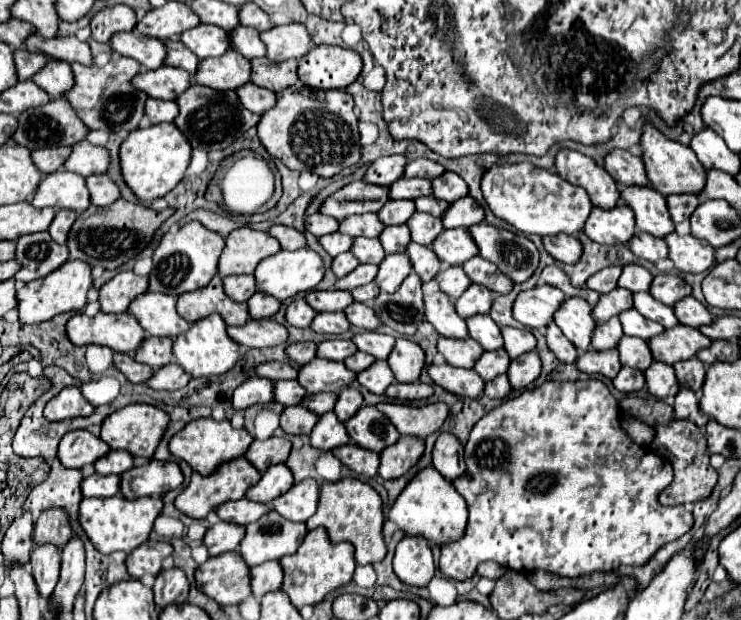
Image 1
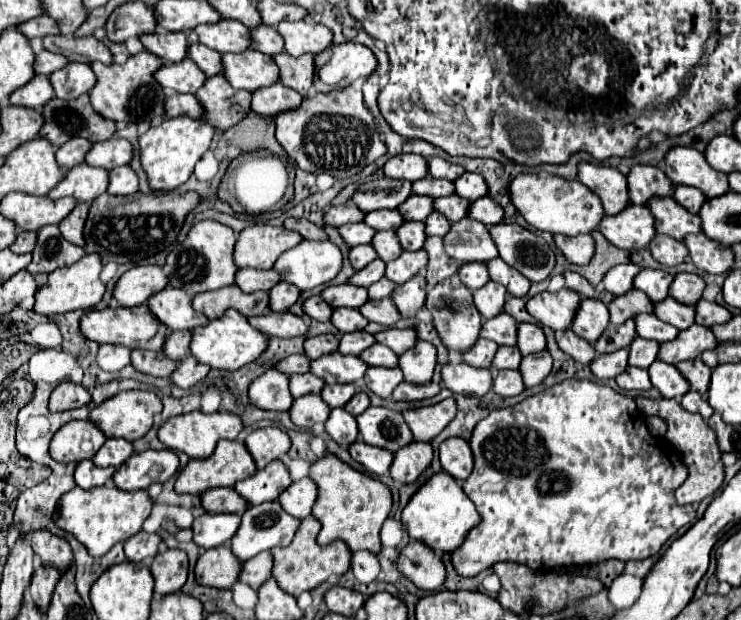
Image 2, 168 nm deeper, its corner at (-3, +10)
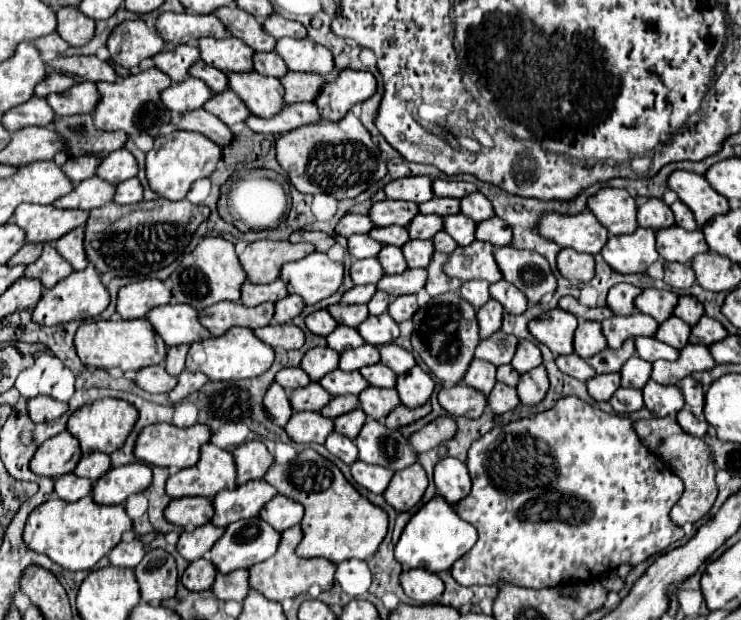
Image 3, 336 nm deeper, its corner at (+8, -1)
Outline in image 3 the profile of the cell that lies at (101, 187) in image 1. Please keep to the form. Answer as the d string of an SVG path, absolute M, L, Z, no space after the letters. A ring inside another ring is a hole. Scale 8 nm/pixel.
M131 178L117 184L117 192L113 198L115 204L137 204L141 200L143 200L143 186L139 178Z

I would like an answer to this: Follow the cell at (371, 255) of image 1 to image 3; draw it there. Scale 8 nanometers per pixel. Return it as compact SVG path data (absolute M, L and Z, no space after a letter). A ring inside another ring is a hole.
M385 246L377 258L381 260L387 274L399 274L399 272L407 270L405 256L403 256L401 248L397 248L397 246Z

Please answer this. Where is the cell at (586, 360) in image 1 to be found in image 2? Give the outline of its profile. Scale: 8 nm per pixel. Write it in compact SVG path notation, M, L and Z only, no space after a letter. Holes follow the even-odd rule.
M618 349L616 353L606 353L596 357L590 363L590 369L598 379L610 379L626 369L628 365L626 361L628 361L628 349Z

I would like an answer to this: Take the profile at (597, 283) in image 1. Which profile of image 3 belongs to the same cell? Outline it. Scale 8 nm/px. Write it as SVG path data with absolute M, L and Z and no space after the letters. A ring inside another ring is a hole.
M617 284L609 290L609 296L607 296L607 306L619 314L619 316L629 316L635 312L635 304L633 300L641 294L643 290L637 288L637 286L631 286L631 284Z

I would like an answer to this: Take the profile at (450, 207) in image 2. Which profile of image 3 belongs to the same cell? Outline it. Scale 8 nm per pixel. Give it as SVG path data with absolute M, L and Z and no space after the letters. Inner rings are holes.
M463 214L445 216L445 232L453 236L459 246L469 246L475 240L475 228L477 224Z

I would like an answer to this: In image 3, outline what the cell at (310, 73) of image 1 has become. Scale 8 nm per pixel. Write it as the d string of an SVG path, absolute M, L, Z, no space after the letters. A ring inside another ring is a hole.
M343 70L335 82L329 82L315 100L321 118L329 122L341 120L351 106L365 102L377 92L377 80L371 72Z

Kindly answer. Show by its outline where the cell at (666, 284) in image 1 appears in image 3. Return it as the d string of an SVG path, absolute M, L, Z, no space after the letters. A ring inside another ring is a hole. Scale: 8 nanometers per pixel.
M693 296L679 298L679 304L675 308L675 316L685 320L689 326L695 326L703 314L705 314L705 308L697 298L693 298Z

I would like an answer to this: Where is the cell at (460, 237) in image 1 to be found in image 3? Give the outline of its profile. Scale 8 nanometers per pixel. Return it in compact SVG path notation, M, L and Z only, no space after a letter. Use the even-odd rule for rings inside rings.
M473 242L469 248L457 248L445 266L451 278L467 280L487 280L489 284L501 280L501 270L497 268L493 246L485 242Z

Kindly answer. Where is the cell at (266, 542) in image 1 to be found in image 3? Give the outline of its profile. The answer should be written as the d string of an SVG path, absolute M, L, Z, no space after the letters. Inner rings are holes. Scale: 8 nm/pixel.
M249 518L249 520L237 520L233 524L229 524L223 532L223 536L213 544L211 552L209 552L209 560L215 564L215 568L221 574L233 572L237 568L251 568L257 562L263 562L267 558L271 558L277 552L281 534L277 530L273 530L267 522L263 522L261 518Z

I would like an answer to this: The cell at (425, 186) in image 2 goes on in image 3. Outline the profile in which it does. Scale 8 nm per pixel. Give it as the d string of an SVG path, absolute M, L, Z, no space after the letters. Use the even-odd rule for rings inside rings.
M433 198L425 204L419 204L421 214L439 214L439 216L449 216L461 212L459 200L457 198Z

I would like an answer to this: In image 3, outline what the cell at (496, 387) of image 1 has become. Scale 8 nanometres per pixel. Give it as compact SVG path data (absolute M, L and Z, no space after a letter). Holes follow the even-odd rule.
M497 382L495 388L493 388L493 392L489 394L489 408L495 414L505 414L505 412L513 410L517 404L519 404L517 390L509 388L509 386L501 384L501 382Z

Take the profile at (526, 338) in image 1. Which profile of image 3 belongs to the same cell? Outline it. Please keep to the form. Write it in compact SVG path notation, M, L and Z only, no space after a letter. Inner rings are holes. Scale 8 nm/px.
M521 340L519 346L517 346L517 352L515 352L515 358L511 362L511 366L519 372L519 374L525 374L537 366L543 364L543 356L539 352L539 348L529 342L529 340Z

